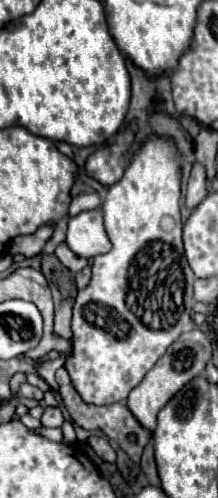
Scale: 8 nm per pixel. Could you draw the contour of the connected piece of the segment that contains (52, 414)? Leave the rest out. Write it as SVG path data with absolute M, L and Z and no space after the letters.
M46 408L44 414L42 414L42 418L40 418L40 422L46 428L60 428L62 422L64 422L60 408Z

